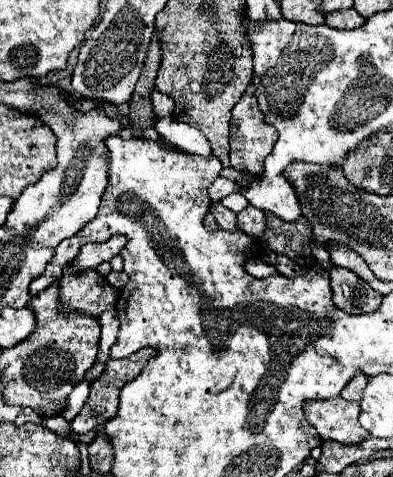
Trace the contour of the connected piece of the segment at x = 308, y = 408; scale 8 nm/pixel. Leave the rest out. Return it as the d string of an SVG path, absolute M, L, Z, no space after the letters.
M331 397L321 401L305 401L303 411L321 439L361 443L371 437L369 431L359 425L359 403L345 401L343 397Z

